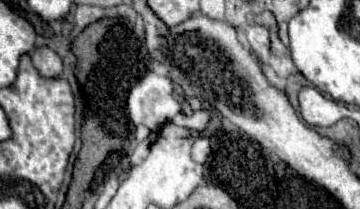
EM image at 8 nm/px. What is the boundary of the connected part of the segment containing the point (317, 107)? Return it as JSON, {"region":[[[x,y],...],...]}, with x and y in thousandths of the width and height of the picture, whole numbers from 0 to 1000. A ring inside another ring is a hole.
{"region":[[[875,416],[836,426],[831,502],[836,502],[842,569],[858,598],[919,598],[925,589],[925,502],[947,512],[947,493],[925,493],[925,474],[886,455],[886,435]]]}

